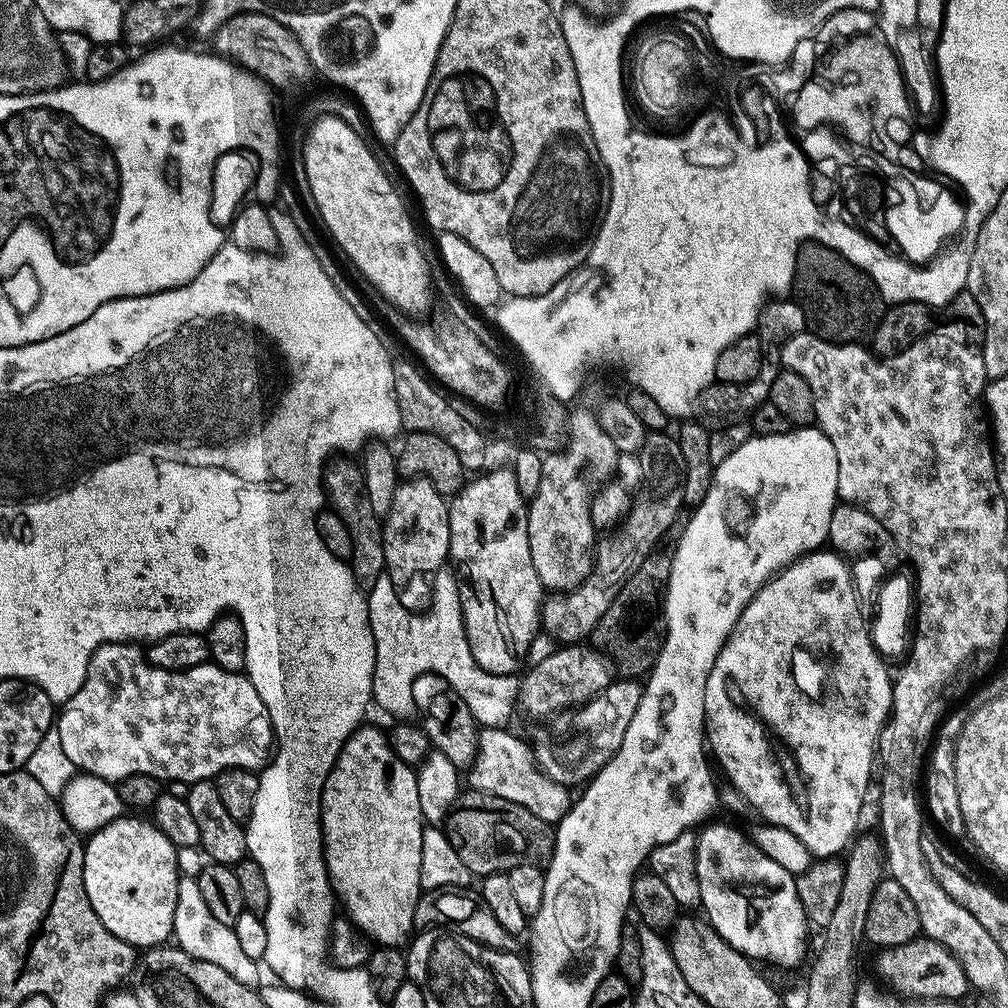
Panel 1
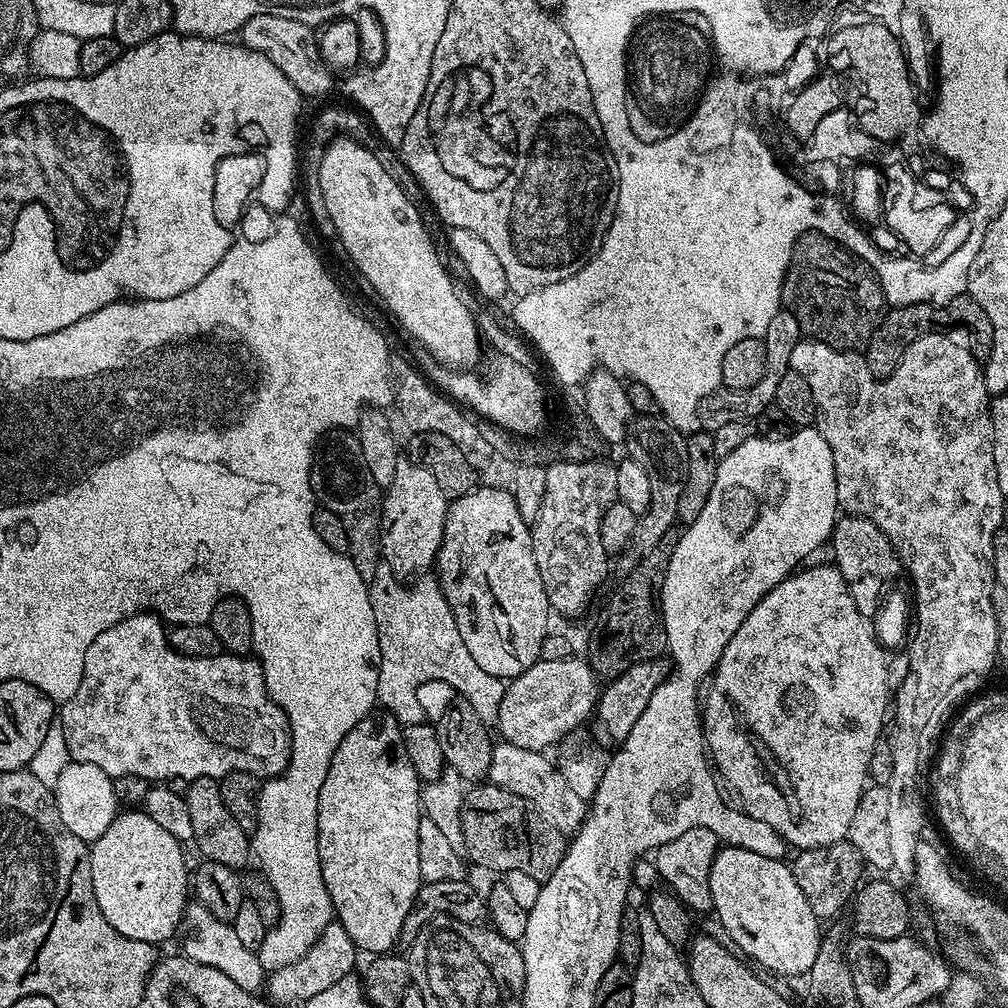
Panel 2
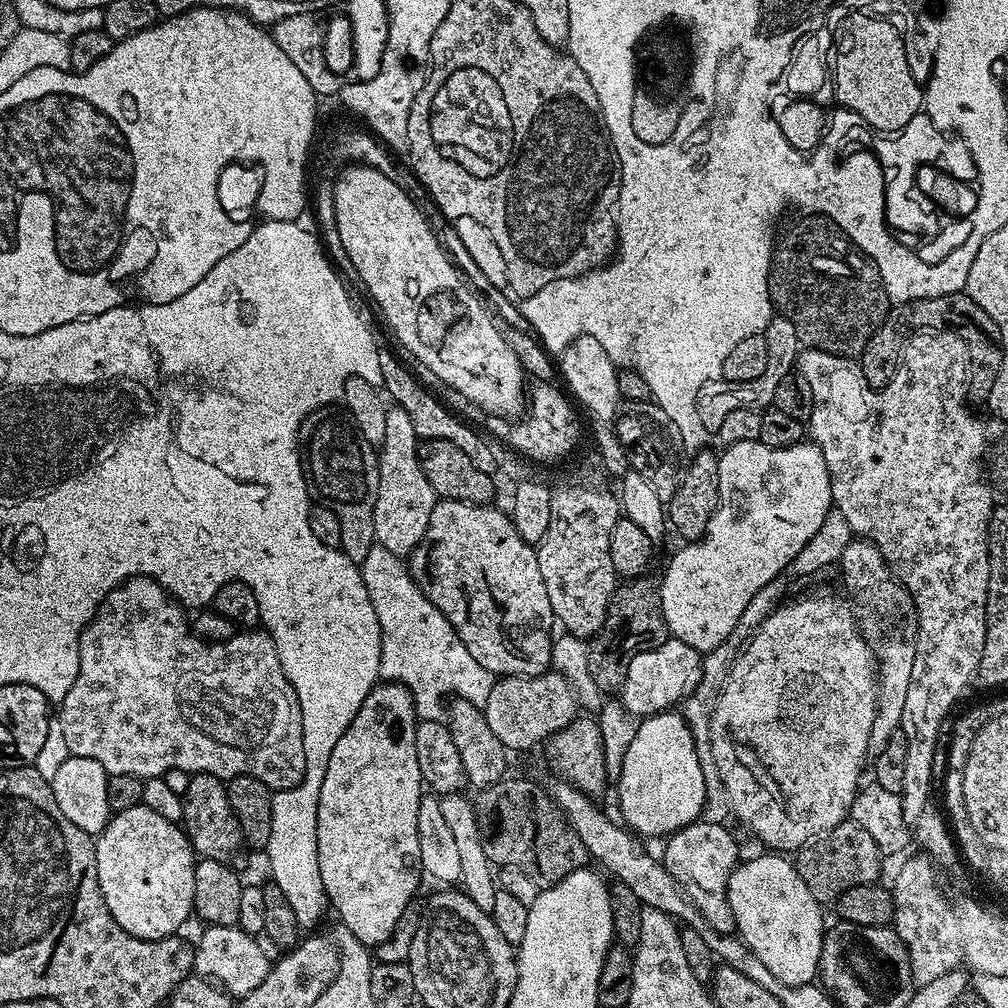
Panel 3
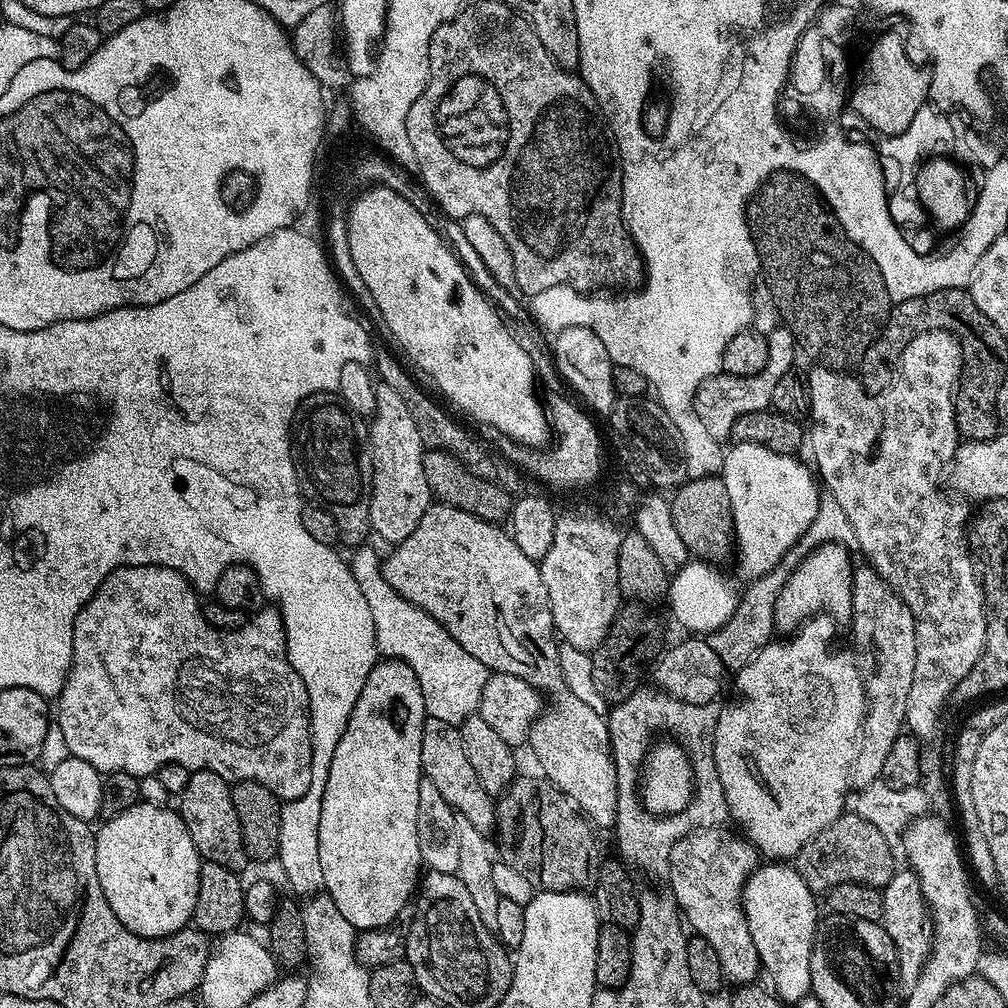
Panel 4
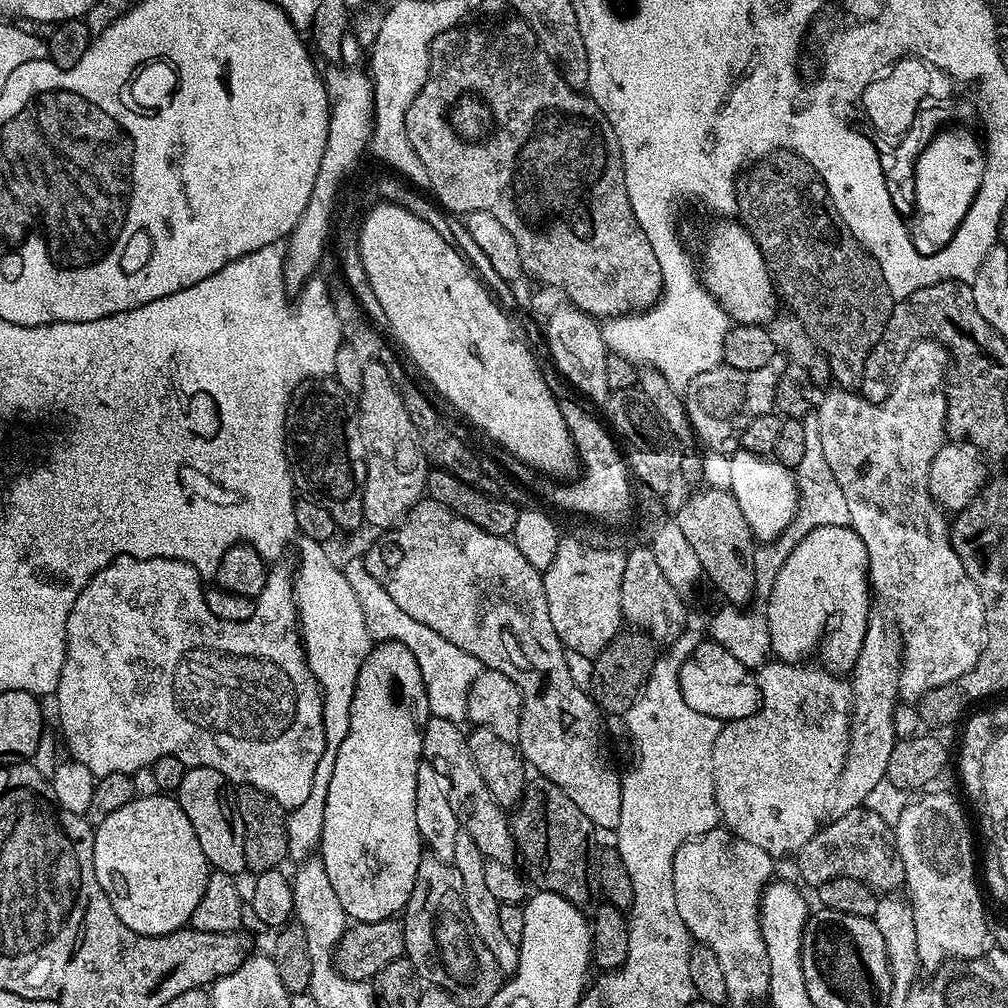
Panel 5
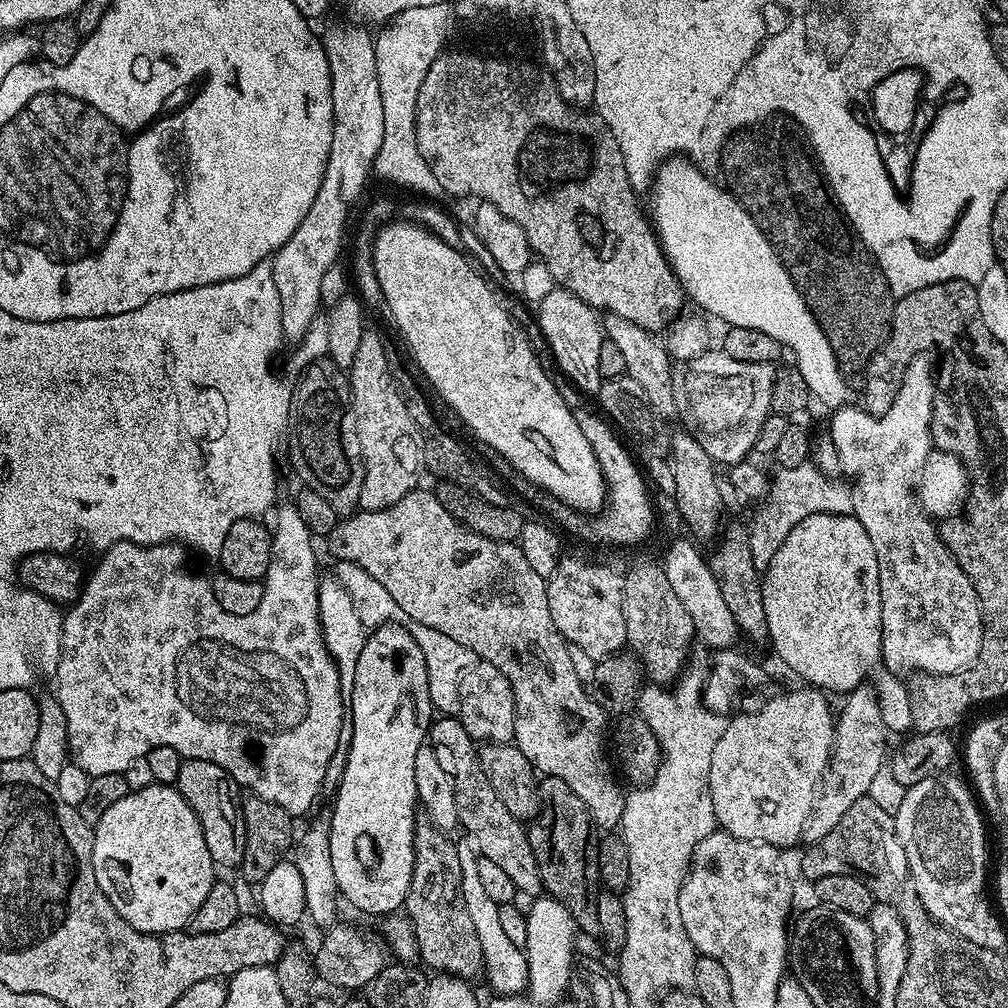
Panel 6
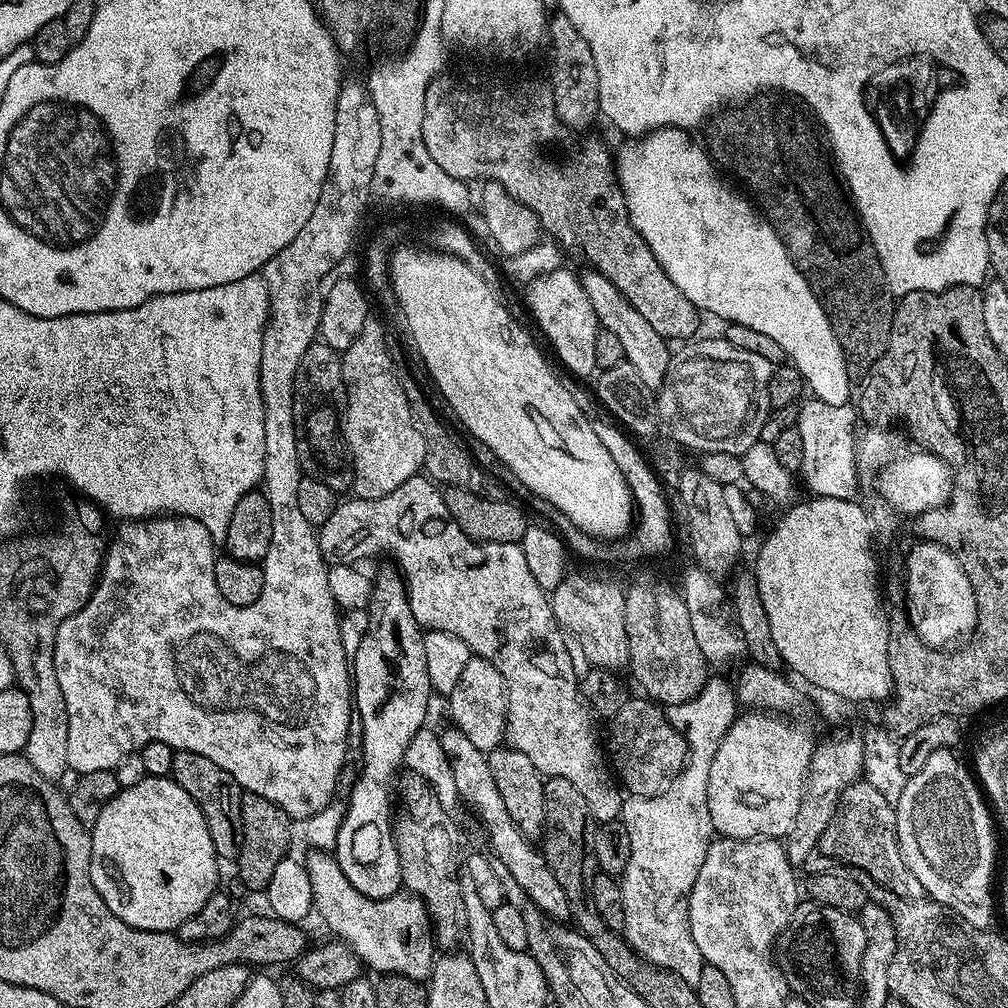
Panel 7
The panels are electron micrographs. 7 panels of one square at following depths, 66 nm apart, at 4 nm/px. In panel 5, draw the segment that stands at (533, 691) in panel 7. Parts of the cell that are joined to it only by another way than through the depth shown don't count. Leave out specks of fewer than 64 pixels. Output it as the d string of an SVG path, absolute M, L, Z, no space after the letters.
M430 498L421 499L419 504L415 504L403 521L385 536L388 537L381 544L376 544L368 553L363 553L362 559L366 570L370 570L370 574L374 574L374 578L378 578L378 582L382 582L382 590L386 590L386 594L390 594L390 598L394 598L394 603L404 613L410 614L410 618L422 622L422 626L430 626L430 630L438 630L438 634L442 634L442 638L446 638L446 642L454 642L454 646L458 646L458 650L466 650L466 654L474 654L474 658L478 658L481 666L493 668L502 674L506 674L506 678L510 678L510 682L514 682L520 687L522 702L524 703L518 741L521 756L531 767L533 764L540 771L537 773L543 779L554 782L568 795L570 802L574 802L574 806L578 806L578 810L582 810L582 814L586 814L586 818L592 821L593 829L608 828L608 830L615 830L618 826L618 818L622 818L621 773L612 769L612 764L608 761L607 754L604 753L604 732L600 729L602 713L596 707L596 703L592 701L591 695L585 689L583 692L576 685L576 680L572 677L572 668L568 665L567 658L569 659L569 657L566 655L564 643L560 641L554 630L554 622L550 622L550 609L546 607L546 590L544 589L544 577L541 569L530 566L530 562L526 562L526 558L522 558L518 546L512 543L509 537L490 534L486 530L482 530L482 526L474 526L474 522L470 522L461 516L455 516L449 508L434 502Z

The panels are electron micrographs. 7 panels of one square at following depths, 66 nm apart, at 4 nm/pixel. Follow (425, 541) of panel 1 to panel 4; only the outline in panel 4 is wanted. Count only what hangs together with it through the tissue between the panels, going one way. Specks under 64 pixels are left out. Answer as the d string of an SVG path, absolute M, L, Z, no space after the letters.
M380 382L375 385L377 406L376 412L370 417L372 425L368 428L368 444L372 447L372 480L370 476L370 491L368 493L368 509L372 532L380 535L388 546L401 544L410 534L414 534L414 526L422 522L422 514L434 502L430 486L426 482L424 469L424 453L426 451L422 438L418 434L418 426L414 426L414 414L406 406L402 394L394 390L394 386Z

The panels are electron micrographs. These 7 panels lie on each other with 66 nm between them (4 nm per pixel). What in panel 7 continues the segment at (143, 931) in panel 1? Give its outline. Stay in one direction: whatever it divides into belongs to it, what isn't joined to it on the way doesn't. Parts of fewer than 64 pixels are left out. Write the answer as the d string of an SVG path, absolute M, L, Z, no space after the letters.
M144 775L142 782L129 788L120 789L116 793L116 797L102 810L102 814L98 814L90 831L92 834L90 878L94 882L94 890L98 890L102 902L106 902L106 906L115 916L122 918L122 922L126 922L138 930L176 932L182 926L182 922L186 922L186 918L190 918L190 914L198 914L198 910L202 910L202 906L206 906L206 898L210 898L218 891L219 884L216 883L220 880L219 866L221 867L221 865L218 863L218 857L214 850L214 842L210 842L210 830L206 826L206 818L202 814L202 810L198 810L198 802L194 802L194 798L190 798L190 794L186 794L186 790L182 790L182 786L178 786L178 782L173 780L171 776Z

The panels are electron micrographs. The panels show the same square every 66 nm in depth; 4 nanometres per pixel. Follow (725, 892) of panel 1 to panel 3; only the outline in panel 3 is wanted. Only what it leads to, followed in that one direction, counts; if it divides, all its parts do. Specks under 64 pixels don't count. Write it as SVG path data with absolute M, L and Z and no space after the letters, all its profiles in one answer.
M780 854L764 855L768 856L737 863L728 879L728 905L735 931L752 953L762 958L762 966L774 978L791 988L813 983L820 971L825 909L810 894L810 886L802 882L791 859Z

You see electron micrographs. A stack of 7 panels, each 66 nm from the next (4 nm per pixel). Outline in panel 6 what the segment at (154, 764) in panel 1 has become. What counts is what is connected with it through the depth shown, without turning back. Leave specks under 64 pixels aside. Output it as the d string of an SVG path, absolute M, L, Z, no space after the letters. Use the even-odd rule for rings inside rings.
M295 503L282 504L275 509L276 528L274 524L271 529L272 553L268 573L262 581L264 586L262 602L258 602L258 610L250 614L231 616L226 610L222 610L222 606L218 606L211 583L184 569L185 545L175 542L142 545L123 540L103 549L101 556L104 557L97 562L92 577L89 580L87 577L83 581L79 596L63 613L60 657L54 669L56 675L54 697L61 704L66 718L67 751L74 763L88 773L89 777L124 772L126 766L134 762L134 758L147 756L148 751L154 746L171 746L174 750L178 750L180 756L187 759L205 760L222 766L222 770L229 772L241 789L282 806L282 810L286 810L294 818L300 818L303 812L311 810L316 795L321 795L327 764L334 758L339 730L346 717L346 696L340 687L340 671L336 668L332 655L328 653L328 647L324 644L324 632L320 628L320 590L318 575L316 576L316 552L312 549L314 537L311 530L302 522ZM230 682L234 682L238 690L234 688L230 692ZM252 688L256 688L256 692L252 692ZM290 710L294 712L290 714ZM306 714L310 720L302 720Z

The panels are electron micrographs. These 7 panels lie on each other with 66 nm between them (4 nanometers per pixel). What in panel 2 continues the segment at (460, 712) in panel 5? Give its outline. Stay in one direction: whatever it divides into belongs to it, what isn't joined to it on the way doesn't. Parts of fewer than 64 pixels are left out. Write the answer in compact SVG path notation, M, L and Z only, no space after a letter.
M380 566L368 586L380 647L376 691L379 703L401 725L425 723L424 708L420 705L420 687L431 680L441 680L453 688L451 691L455 695L479 709L482 704L480 680L484 671L474 658L470 658L470 650L466 650L466 642L462 642L462 634L458 634L458 622L454 622L454 614L439 583L435 579L424 580L413 588L404 584L407 583L401 582L388 567Z

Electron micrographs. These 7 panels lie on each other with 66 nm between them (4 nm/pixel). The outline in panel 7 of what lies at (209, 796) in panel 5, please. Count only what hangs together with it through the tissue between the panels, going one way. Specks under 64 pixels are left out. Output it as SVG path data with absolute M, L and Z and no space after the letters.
M177 752L172 754L173 780L198 802L198 810L206 818L206 826L210 830L210 842L214 842L214 850L221 861L235 861L242 850L242 806L240 805L241 786L222 766L210 762L210 758L202 758L202 754L193 752Z

